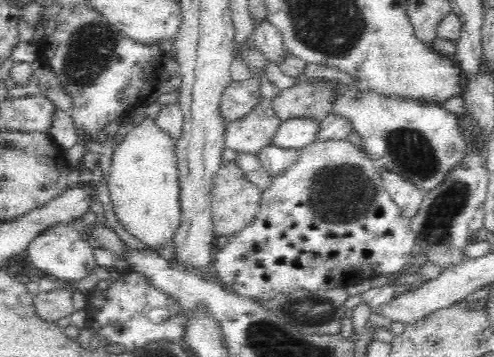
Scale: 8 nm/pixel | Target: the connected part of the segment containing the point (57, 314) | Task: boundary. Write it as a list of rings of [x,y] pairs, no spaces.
[[[65,287],[47,292],[40,291],[34,296],[35,310],[46,321],[57,322],[75,311],[71,296],[71,289],[65,289]]]

